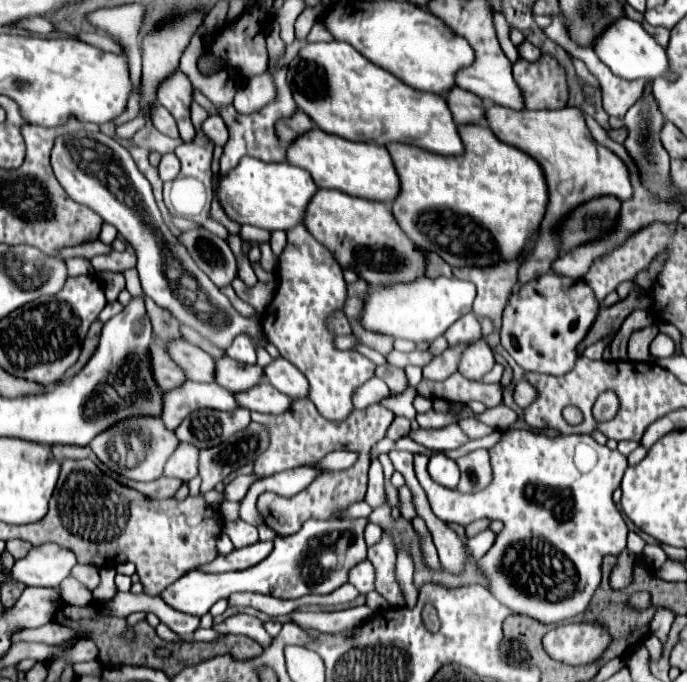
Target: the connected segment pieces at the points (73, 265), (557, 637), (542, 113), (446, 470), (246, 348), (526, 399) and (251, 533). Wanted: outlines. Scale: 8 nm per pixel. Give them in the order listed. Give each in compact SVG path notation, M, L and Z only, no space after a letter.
M73 258L67 262L67 266L69 266L69 276L77 276L77 274L93 276L95 274L95 270L87 258Z
M599 622L561 624L545 634L545 652L567 666L585 666L597 662L613 642L611 634Z
M491 104L485 114L487 126L501 142L509 142L513 148L529 154L541 166L545 174L545 182L549 188L549 210L545 212L545 220L541 224L541 238L533 248L533 254L527 258L519 276L523 286L531 278L537 278L549 272L551 264L557 260L557 236L553 232L555 224L565 218L569 210L575 206L603 196L613 194L619 200L627 200L631 196L631 182L625 164L605 146L597 144L585 124L583 110L579 106L567 106L561 110L523 110L513 112L511 108L501 108L499 104Z
M437 452L431 456L429 460L429 474L431 478L445 486L445 488L455 488L459 482L459 468L457 462L451 460L449 456L445 456L443 452Z
M241 334L233 340L233 344L227 348L225 354L241 364L255 364L257 362L257 346L259 346L257 340L253 340L249 334Z
M519 382L515 386L515 402L521 406L521 408L527 408L531 404L531 400L537 400L537 390L531 388L529 382Z
M237 520L237 522L227 522L227 526L223 528L223 532L231 538L233 546L235 548L243 548L243 546L251 546L255 544L259 538L257 538L257 528L243 522L243 520Z

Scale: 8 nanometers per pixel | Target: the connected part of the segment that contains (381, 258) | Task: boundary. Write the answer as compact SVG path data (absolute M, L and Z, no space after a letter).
M317 190L317 196L309 200L303 224L309 234L335 256L341 268L353 270L365 282L411 282L423 274L423 256L415 250L417 246L405 236L391 214L391 208L383 202L353 198L339 190Z

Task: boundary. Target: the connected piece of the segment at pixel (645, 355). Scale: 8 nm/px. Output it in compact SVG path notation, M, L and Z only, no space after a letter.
M649 326L645 330L637 330L631 334L631 340L629 340L629 358L631 360L641 360L641 362L649 362L651 358L651 352L649 352L649 344L651 340L659 334L657 326Z

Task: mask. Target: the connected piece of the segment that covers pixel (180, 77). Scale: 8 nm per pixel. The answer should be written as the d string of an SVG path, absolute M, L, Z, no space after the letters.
M177 70L169 80L165 80L159 90L157 90L157 100L171 112L171 116L175 118L181 138L185 142L193 140L195 128L191 124L191 116L189 116L189 108L193 102L193 86L189 82L189 78Z

